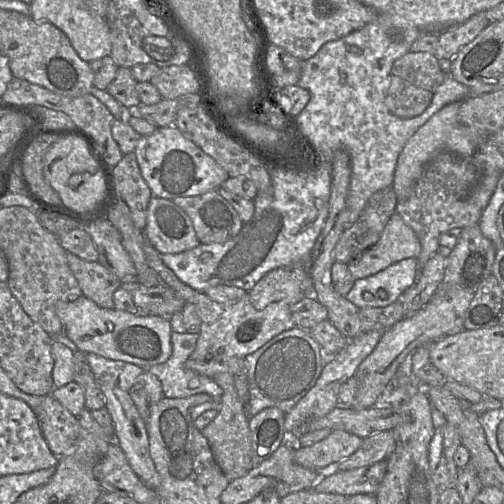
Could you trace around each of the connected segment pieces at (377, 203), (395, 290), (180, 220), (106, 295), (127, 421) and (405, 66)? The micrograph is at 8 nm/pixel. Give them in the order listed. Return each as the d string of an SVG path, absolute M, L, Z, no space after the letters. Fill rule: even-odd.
M393 187L374 193L358 220L341 235L334 249L335 261L348 264L358 254L374 246L396 212L397 203Z
M404 259L372 276L356 280L345 298L359 309L387 307L394 303L416 280L417 259ZM378 289L384 289L387 292L386 299L382 300L376 297ZM365 292L373 294L374 299L365 300Z
M152 196L144 229L146 239L161 254L177 254L200 244L189 216L172 200Z
M68 251L66 258L83 295L101 308L114 308L113 296L122 280L98 261L88 262Z
M97 382L106 399L105 407L113 419L115 429L114 441L122 448L130 466L141 480L148 487L154 490L158 489L161 484L161 478L150 455L149 436L146 430L146 424L131 398L130 393L114 385L109 385L109 383Z
M408 52L392 65L391 75L434 93L445 79L438 58L430 52Z

